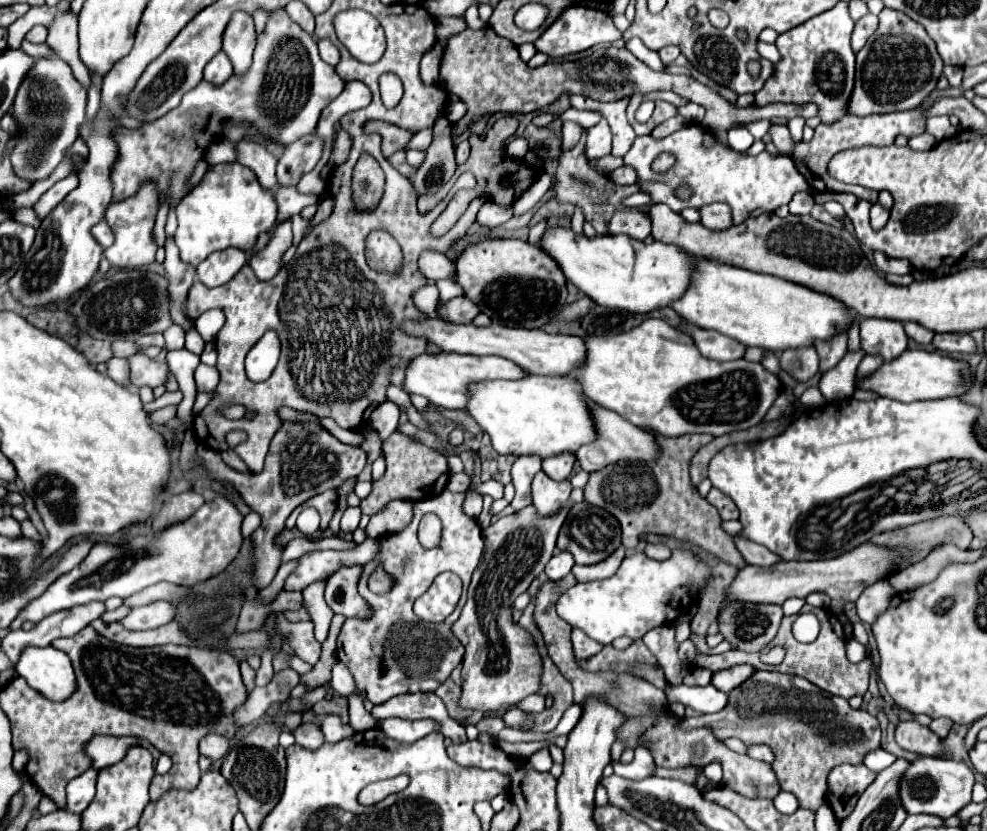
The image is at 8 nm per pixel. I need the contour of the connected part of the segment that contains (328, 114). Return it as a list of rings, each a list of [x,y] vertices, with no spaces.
[[[347,81],[345,83],[345,89],[329,101],[329,105],[321,111],[321,117],[319,117],[319,123],[317,123],[317,129],[315,133],[319,133],[319,137],[323,139],[323,157],[319,161],[319,169],[329,161],[329,153],[331,153],[331,145],[333,145],[333,127],[335,123],[351,113],[351,111],[357,111],[357,109],[363,109],[371,103],[371,91],[365,83],[361,81]]]

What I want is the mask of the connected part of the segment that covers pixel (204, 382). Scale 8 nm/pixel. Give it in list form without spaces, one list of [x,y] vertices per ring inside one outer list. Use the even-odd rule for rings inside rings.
[[[201,363],[195,371],[195,383],[197,383],[197,391],[213,391],[219,383],[219,371],[215,367]]]

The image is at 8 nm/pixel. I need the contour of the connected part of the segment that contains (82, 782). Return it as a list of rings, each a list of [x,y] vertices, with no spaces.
[[[87,769],[67,783],[67,811],[79,815],[91,803],[91,799],[95,797],[95,779],[97,769]]]

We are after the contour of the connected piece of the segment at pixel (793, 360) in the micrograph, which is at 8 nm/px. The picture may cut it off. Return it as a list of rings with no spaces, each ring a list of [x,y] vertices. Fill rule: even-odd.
[[[795,349],[781,353],[781,367],[797,381],[809,381],[819,369],[819,357],[815,349]]]

